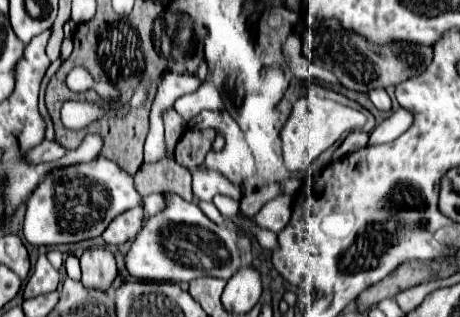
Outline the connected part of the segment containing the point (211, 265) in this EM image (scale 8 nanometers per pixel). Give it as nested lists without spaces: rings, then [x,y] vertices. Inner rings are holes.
[[[168,193],[168,209],[144,221],[142,231],[134,239],[126,255],[126,269],[140,281],[192,281],[196,277],[218,277],[228,281],[238,269],[246,267],[238,249],[238,233],[230,227],[212,223],[196,203],[188,203]],[[174,221],[178,225],[174,227]]]

